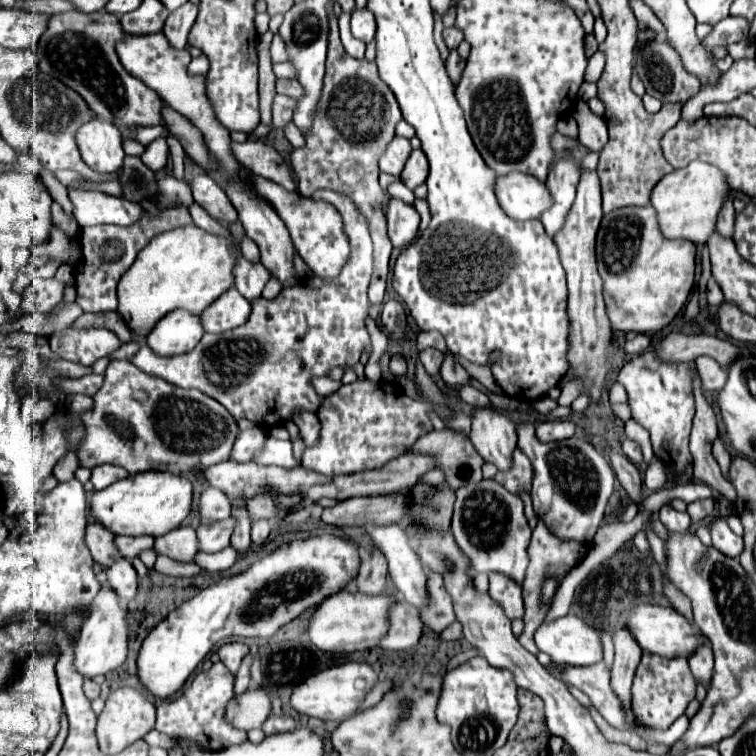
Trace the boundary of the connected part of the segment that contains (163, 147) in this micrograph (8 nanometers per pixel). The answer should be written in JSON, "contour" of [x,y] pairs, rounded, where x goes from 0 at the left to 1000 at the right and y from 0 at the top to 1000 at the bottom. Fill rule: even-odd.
{"contour":[[[212,179],[209,184],[204,184],[193,200],[185,205],[185,210],[201,224],[201,226],[212,226],[220,221],[222,213],[222,192],[220,192],[220,181]]]}

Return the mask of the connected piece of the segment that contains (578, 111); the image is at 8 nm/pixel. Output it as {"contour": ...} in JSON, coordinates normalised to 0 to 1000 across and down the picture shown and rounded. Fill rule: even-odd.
{"contour":[[[767,134],[767,136],[762,139],[762,144],[759,144],[759,157],[765,160],[765,171],[767,171],[765,187],[767,187],[772,194],[778,194],[780,200],[794,200],[794,197],[802,192],[802,187],[804,187],[802,160],[799,160],[794,152],[783,149],[780,142],[778,142],[772,134]]]}

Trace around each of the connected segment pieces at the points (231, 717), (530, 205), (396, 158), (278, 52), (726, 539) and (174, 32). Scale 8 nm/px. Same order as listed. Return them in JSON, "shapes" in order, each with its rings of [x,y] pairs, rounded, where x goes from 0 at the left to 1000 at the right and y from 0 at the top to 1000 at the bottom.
{"shapes":[[[[328,911],[320,919],[312,919],[310,927],[304,927],[304,935],[299,935],[299,948],[304,959],[331,967],[344,962],[357,940],[360,930],[354,917],[349,911]]],[[[677,226],[664,231],[656,237],[653,250],[669,284],[683,292],[712,290],[717,279],[728,274],[728,255],[722,255],[722,245],[698,229]]],[[[521,181],[516,187],[516,192],[511,194],[511,200],[505,202],[505,208],[503,208],[503,226],[526,234],[534,224],[534,216],[537,216],[542,200],[545,200],[545,194],[542,194],[540,184]]],[[[362,46],[362,52],[360,52],[357,70],[360,70],[360,81],[362,81],[362,83],[381,78],[381,75],[378,75],[378,65],[376,65],[376,60],[373,60],[373,52],[370,52],[368,46]]],[[[947,687],[939,694],[939,705],[942,705],[942,718],[950,729],[955,729],[963,737],[976,737],[984,729],[984,716],[981,710],[971,708],[963,697],[963,692],[958,687]]],[[[246,4],[241,7],[241,12],[233,12],[230,17],[222,20],[217,33],[217,46],[222,49],[230,65],[243,65],[249,60],[249,44],[259,28],[259,17],[262,17],[262,9],[254,4]]]]}

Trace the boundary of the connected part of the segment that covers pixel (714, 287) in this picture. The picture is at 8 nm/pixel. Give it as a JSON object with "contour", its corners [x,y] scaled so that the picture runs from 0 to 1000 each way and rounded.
{"contour":[[[939,366],[935,377],[935,402],[939,405],[952,403],[952,398],[956,398],[958,390],[951,377],[946,372],[944,366]]]}

